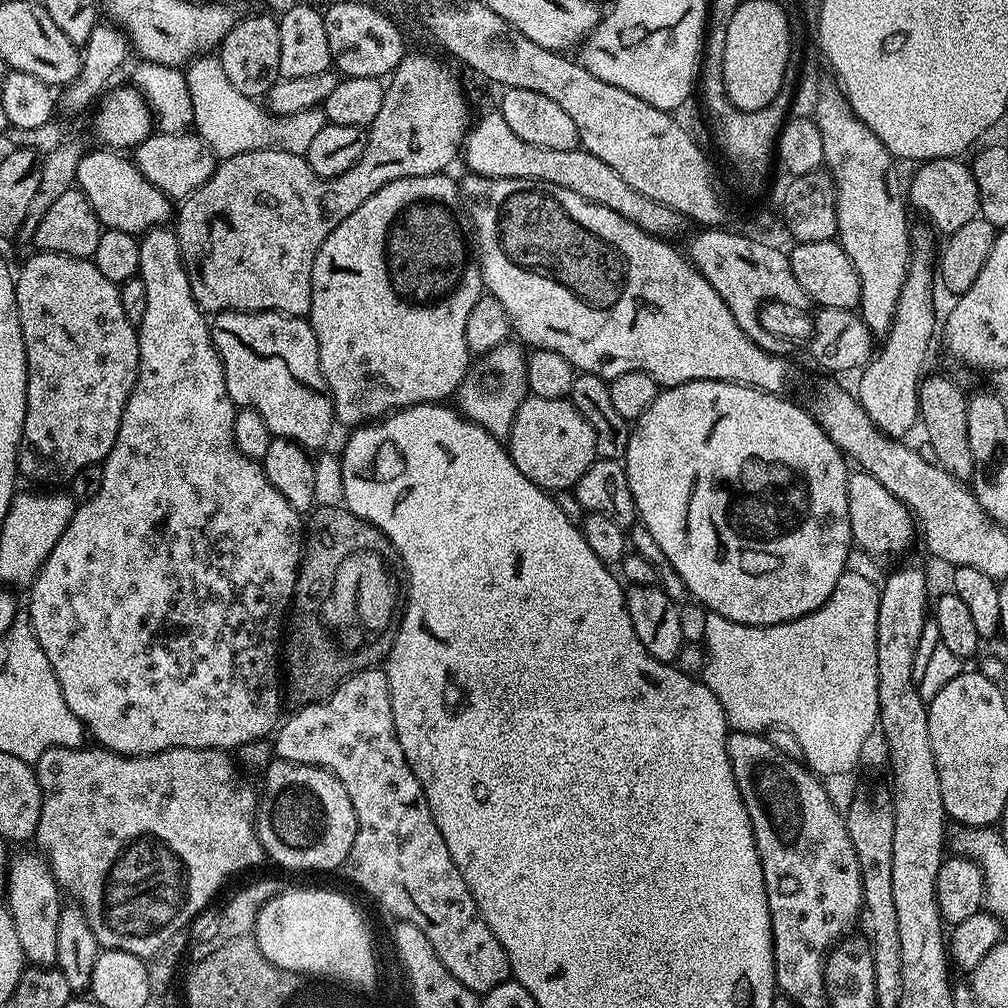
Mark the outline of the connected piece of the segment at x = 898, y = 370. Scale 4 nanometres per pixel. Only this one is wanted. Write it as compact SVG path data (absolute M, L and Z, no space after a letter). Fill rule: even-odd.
M920 228L911 233L910 244L915 251L911 253L910 263L906 280L902 282L902 294L898 294L898 306L894 310L894 322L888 335L883 341L884 350L879 354L873 355L872 359L864 365L859 373L860 381L854 387L854 395L859 400L862 410L874 422L878 430L882 430L887 436L893 438L907 437L907 432L912 427L917 427L918 417L920 416L920 382L925 375L924 363L928 360L928 351L932 348L932 335L937 335L938 320L936 324L936 304L932 301L932 280L934 284L934 252L931 252L932 240L928 237L929 229Z

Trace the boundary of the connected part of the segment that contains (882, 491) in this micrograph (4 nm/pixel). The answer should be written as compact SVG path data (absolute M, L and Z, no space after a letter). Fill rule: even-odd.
M856 470L849 475L847 512L850 514L853 543L878 556L883 552L898 554L904 551L916 535L916 521L912 512L866 471Z

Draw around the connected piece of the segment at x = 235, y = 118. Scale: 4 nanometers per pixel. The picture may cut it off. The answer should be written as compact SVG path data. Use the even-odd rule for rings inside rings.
M215 55L197 56L187 65L186 75L193 106L191 127L216 158L253 152L259 148L280 148L283 152L307 157L310 142L314 142L314 134L318 134L318 130L325 126L320 108L273 118L261 105L261 109L256 105L259 103L253 97L238 94L238 90L230 86L230 78L226 78L226 70L222 70Z

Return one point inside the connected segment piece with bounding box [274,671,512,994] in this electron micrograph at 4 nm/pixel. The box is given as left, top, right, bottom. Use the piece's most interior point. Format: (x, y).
(399, 857)

